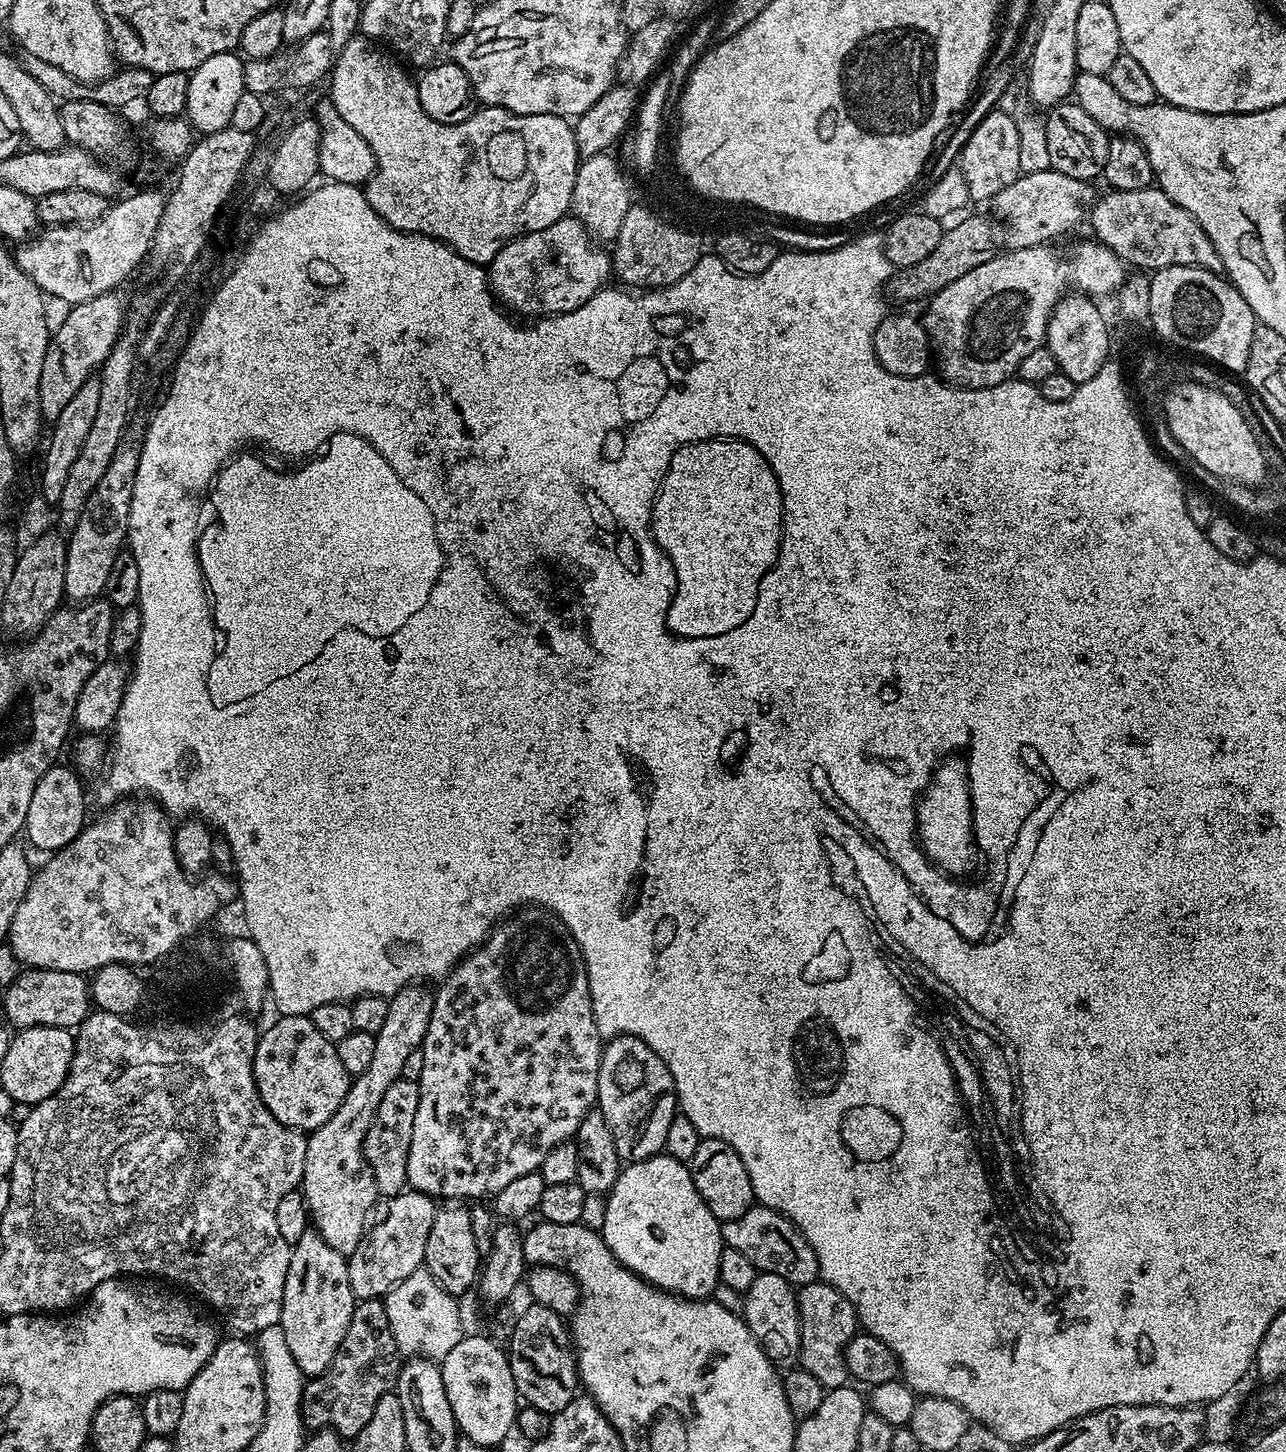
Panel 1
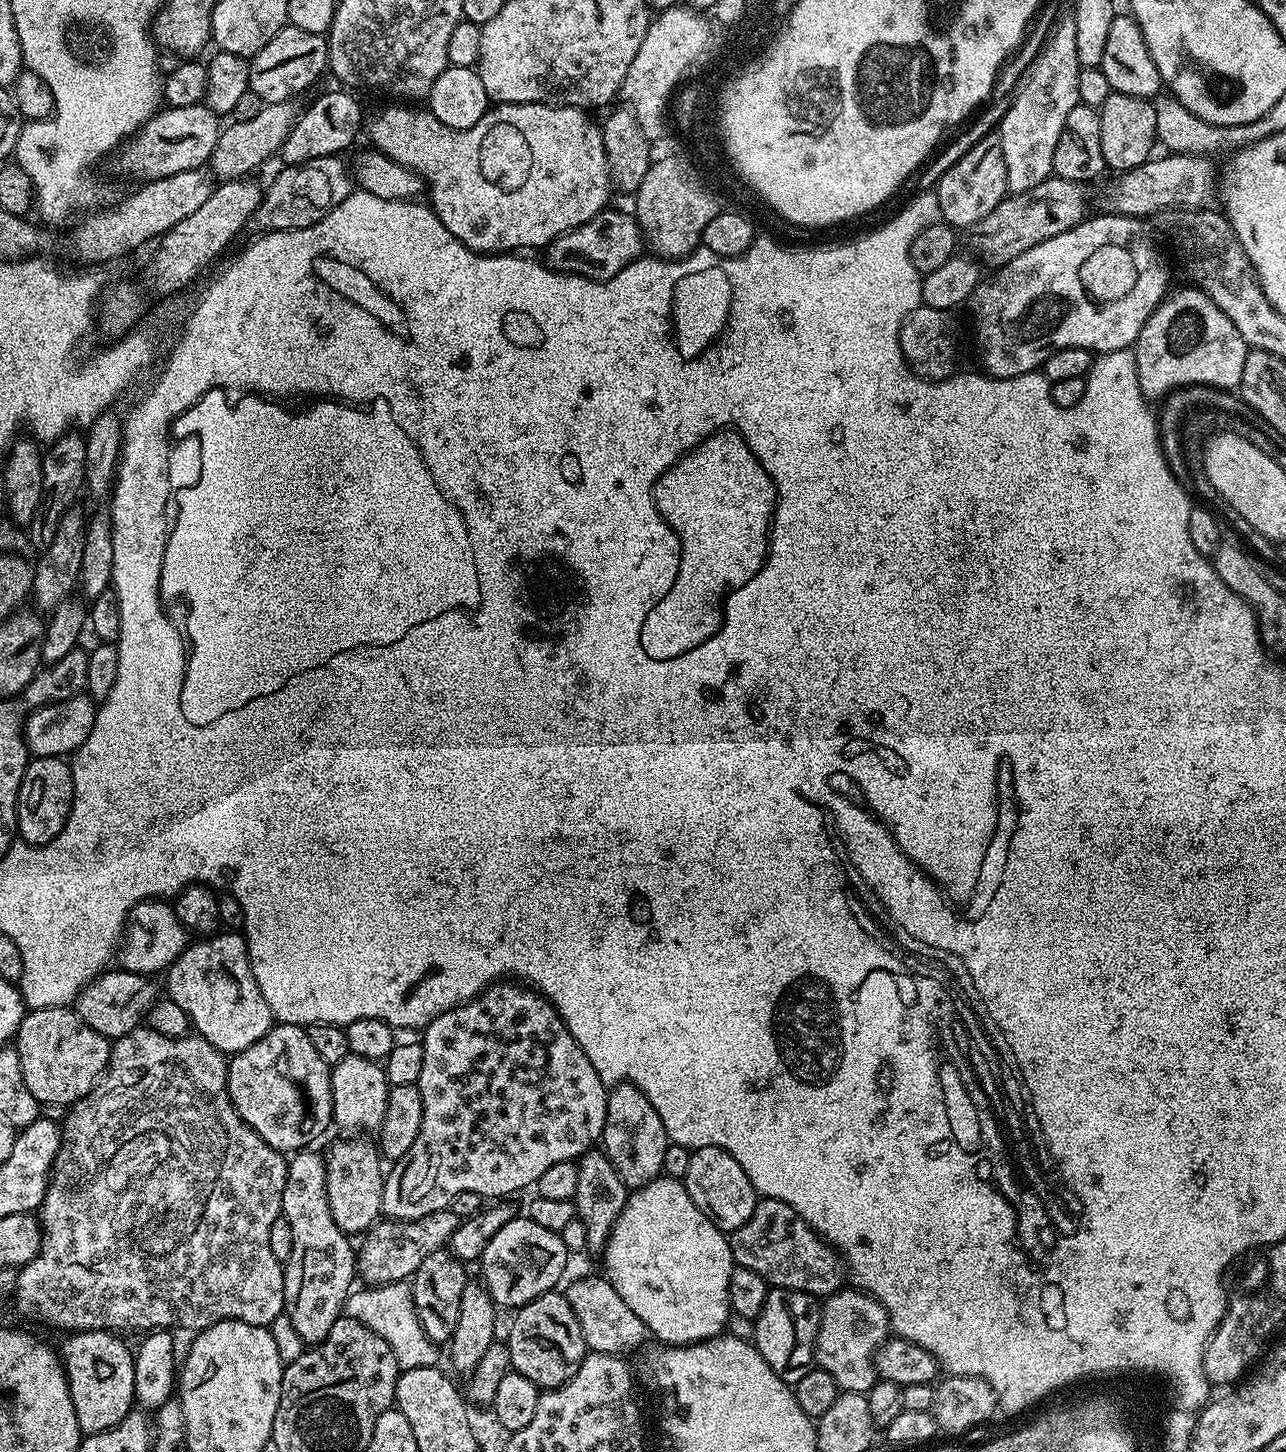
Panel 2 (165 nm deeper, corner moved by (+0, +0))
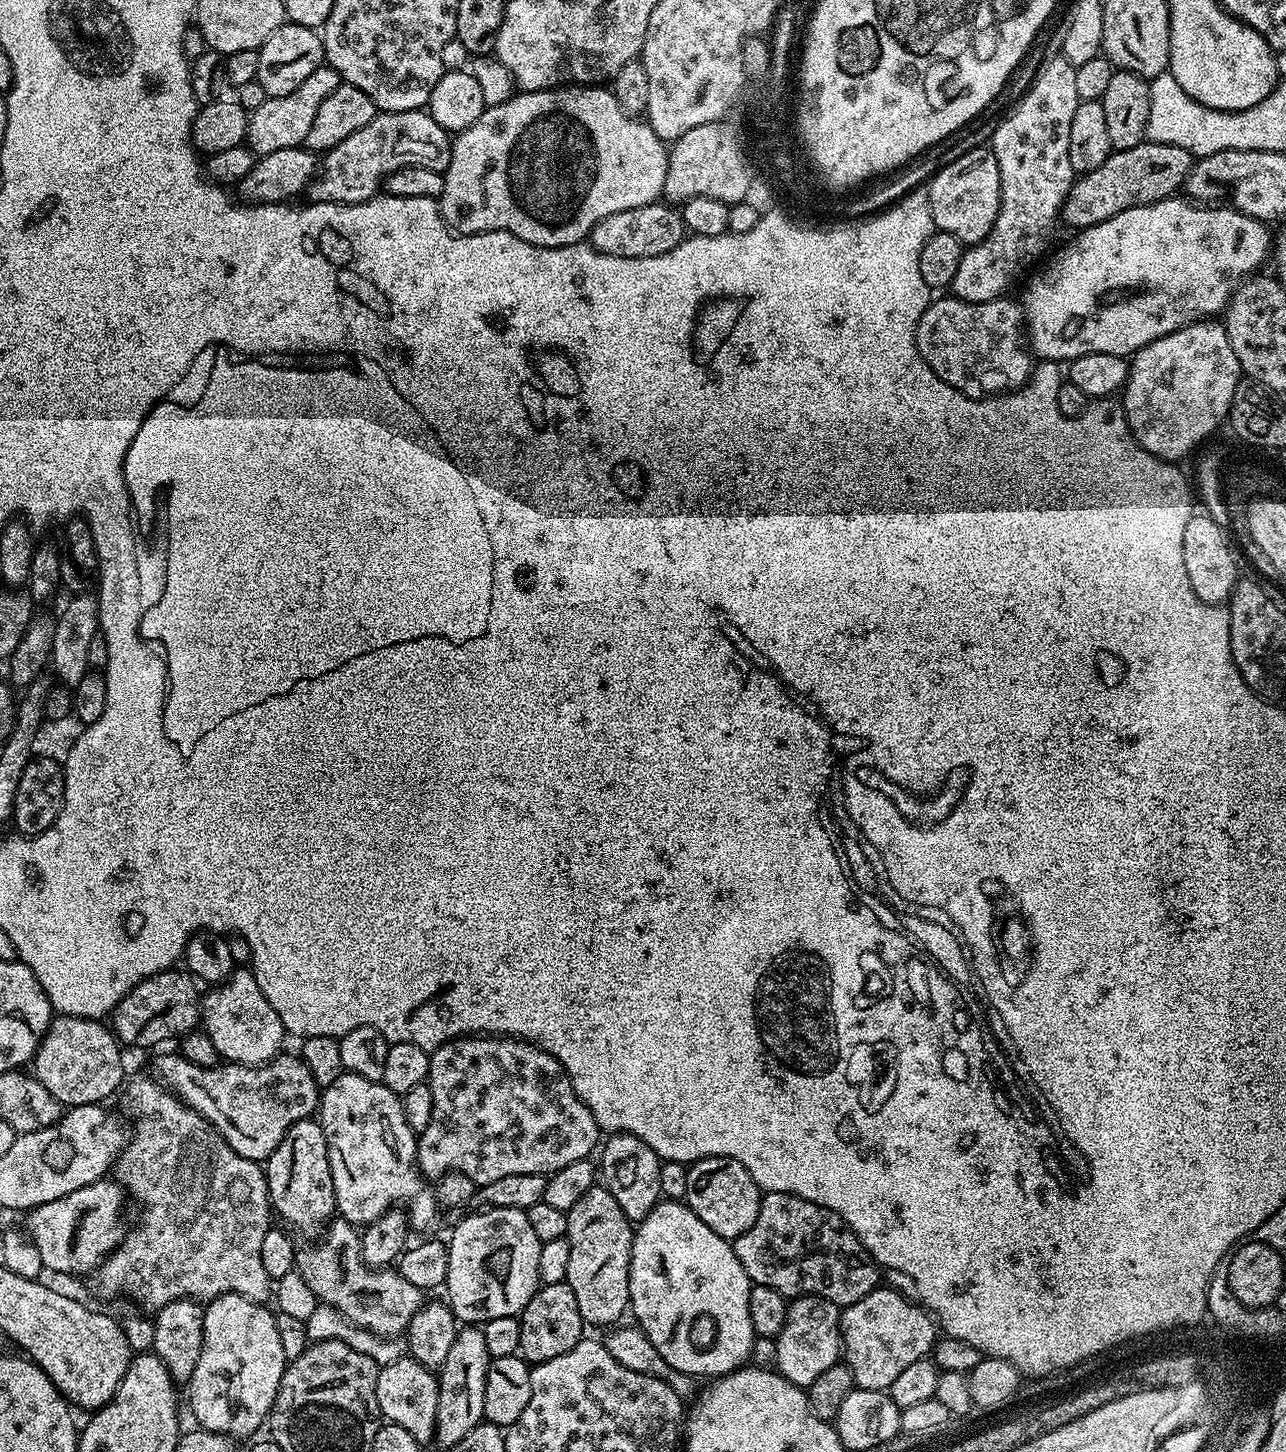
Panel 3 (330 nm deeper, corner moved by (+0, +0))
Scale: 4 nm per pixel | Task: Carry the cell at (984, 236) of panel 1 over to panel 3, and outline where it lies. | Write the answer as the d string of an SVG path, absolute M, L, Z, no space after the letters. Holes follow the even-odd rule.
M1153 140L1113 151L1098 170L1090 170L1072 181L1072 189L1064 203L1063 223L1068 223L1072 230L1083 230L1106 218L1114 218L1114 214L1122 214L1122 210L1175 197L1183 189L1193 163L1193 156L1182 150L1182 146L1159 144Z

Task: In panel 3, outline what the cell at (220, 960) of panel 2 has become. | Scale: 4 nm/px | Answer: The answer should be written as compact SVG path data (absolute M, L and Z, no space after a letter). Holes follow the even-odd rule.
M235 969L230 979L207 992L201 1003L202 1030L214 1043L221 1059L255 1067L279 1055L280 1046L286 1040L284 1020L278 1017L274 1006L270 1006L268 998L262 994L251 969Z

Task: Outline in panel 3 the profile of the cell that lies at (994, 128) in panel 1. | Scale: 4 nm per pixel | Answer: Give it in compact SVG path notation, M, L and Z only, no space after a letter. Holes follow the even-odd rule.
M991 147L962 154L962 158L950 162L931 177L928 186L926 195L930 200L932 223L939 231L954 235L964 246L982 242L990 234L1000 213L998 158L994 158Z

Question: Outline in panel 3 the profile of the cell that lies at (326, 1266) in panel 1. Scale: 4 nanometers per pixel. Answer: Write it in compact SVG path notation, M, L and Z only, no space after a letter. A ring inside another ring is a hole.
M309 1118L294 1122L290 1130L278 1142L278 1146L269 1154L266 1161L266 1175L268 1178L268 1199L277 1217L285 1220L285 1225L293 1224L304 1232L323 1229L328 1221L333 1219L336 1212L336 1199L334 1198L334 1178L330 1178L330 1158L326 1146L326 1134L322 1130L319 1119Z

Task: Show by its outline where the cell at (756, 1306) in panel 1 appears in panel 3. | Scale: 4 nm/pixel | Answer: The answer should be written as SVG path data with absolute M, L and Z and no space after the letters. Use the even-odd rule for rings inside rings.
M798 1296L789 1303L786 1310L786 1322L776 1335L777 1356L775 1371L785 1376L798 1387L808 1389L814 1378L830 1370L841 1359L840 1314L841 1305L830 1302L821 1296Z

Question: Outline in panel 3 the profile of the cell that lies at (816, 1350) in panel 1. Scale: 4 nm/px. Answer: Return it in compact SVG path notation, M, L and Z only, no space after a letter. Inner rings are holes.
M877 1286L866 1298L843 1305L840 1314L842 1362L850 1370L853 1385L862 1390L887 1393L906 1366L935 1349L937 1339L938 1325L932 1313L891 1286Z

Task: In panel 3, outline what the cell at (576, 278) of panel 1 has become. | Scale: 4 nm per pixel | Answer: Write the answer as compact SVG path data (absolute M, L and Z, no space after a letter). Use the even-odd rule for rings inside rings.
M657 202L638 206L634 210L622 210L618 214L610 214L610 218L602 218L598 226L594 226L590 237L592 247L602 254L610 254L618 258L654 258L666 254L666 250L674 250L686 239L683 215L672 208L668 202Z

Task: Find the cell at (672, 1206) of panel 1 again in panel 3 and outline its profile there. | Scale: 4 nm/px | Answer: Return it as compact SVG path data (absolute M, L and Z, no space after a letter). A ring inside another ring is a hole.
M661 1199L652 1207L650 1214L646 1214L646 1218L635 1225L632 1237L632 1257L630 1258L630 1282L628 1285L630 1286L630 1294L628 1295L630 1312L631 1315L636 1315L635 1323L644 1331L646 1338L650 1338L654 1350L658 1350L658 1354L662 1354L662 1358L674 1370L684 1372L687 1376L693 1378L701 1378L700 1376L715 1378L745 1367L751 1361L752 1347L758 1338L754 1330L754 1322L750 1322L752 1279L746 1274L742 1262L738 1262L738 1254L734 1254L731 1243L714 1230L710 1230L710 1226L706 1226L706 1222L702 1222L702 1218L698 1218L698 1214L694 1214L694 1210L690 1210L687 1204L678 1200Z

